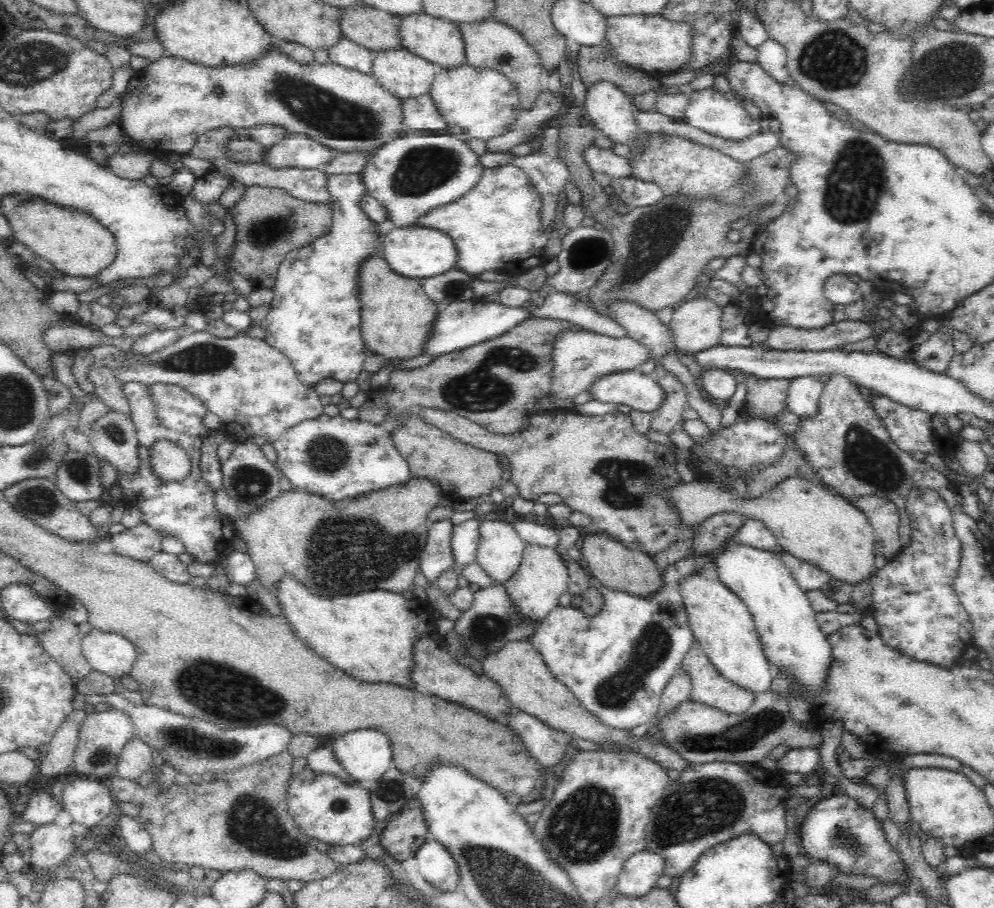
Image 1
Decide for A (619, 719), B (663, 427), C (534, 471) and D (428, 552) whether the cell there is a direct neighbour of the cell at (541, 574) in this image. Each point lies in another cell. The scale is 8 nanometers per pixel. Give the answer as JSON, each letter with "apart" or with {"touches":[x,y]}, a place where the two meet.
{"A":{"touches":[547,614]},"B":"apart","C":"apart","D":"apart"}

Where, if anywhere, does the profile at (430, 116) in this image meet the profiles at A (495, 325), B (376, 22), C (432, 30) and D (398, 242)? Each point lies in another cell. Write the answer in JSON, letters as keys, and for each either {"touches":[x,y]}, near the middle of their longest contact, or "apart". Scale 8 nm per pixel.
{"A":"apart","B":"apart","C":"apart","D":"apart"}

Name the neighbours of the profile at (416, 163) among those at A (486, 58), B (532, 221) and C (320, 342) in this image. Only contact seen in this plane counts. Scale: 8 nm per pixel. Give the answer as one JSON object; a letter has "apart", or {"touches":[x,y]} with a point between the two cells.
{"A":"apart","B":{"touches":[454,200]},"C":{"touches":[363,183]}}

